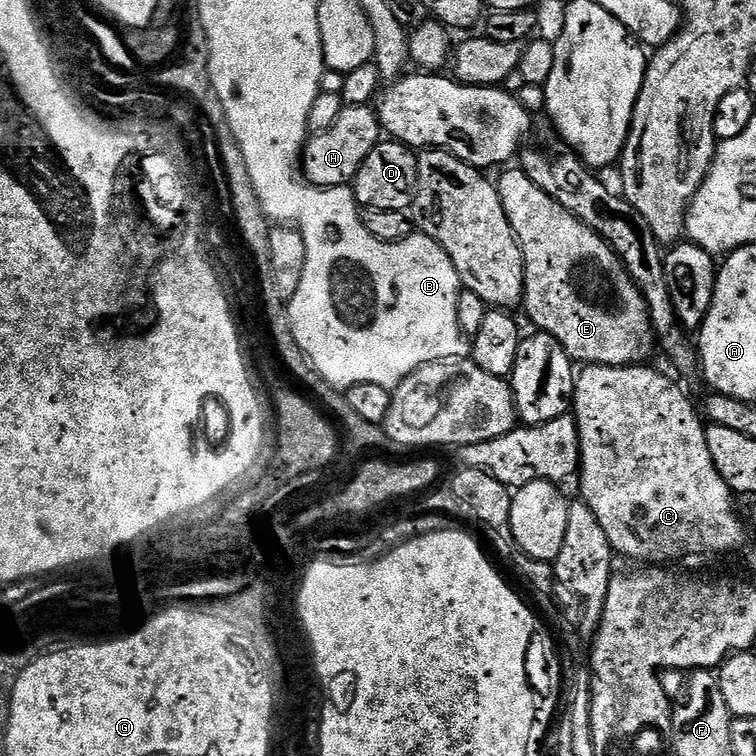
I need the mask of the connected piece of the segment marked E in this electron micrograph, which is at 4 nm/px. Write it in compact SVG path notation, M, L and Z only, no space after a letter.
M512 166L500 176L500 180L495 181L498 194L502 198L502 210L506 210L506 218L510 222L510 226L514 230L516 240L520 244L520 249L524 255L524 302L523 311L528 311L528 316L537 325L539 331L550 334L554 338L558 338L558 342L566 350L566 354L574 362L580 360L584 364L605 364L608 370L619 370L629 366L640 366L652 356L652 344L654 348L654 333L652 330L652 318L648 313L648 304L644 301L644 295L640 293L640 287L630 278L630 274L624 269L624 261L616 255L613 248L605 242L600 235L590 226L586 226L578 218L574 218L574 214L570 214L570 210L566 210L558 202L554 202L554 198L550 198L550 194L546 194L534 182L530 182L530 178L519 167Z

